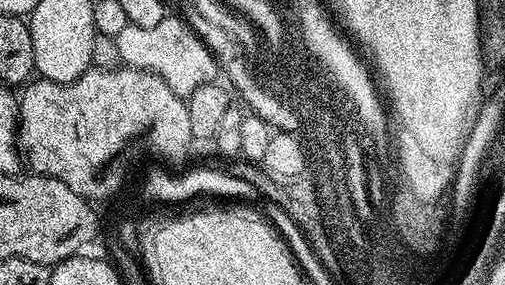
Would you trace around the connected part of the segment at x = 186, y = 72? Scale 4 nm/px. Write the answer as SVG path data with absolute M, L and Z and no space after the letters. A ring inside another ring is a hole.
M165 16L161 24L154 25L153 28L142 28L140 25L129 23L116 37L118 52L121 63L133 66L138 70L148 70L156 75L161 75L174 93L180 97L187 98L194 92L194 89L204 83L214 81L210 74L210 61L213 59L200 58L202 48L196 44L186 44L184 37L190 33L188 26L179 17ZM186 48L186 52L184 52ZM204 62L204 66L202 66Z

